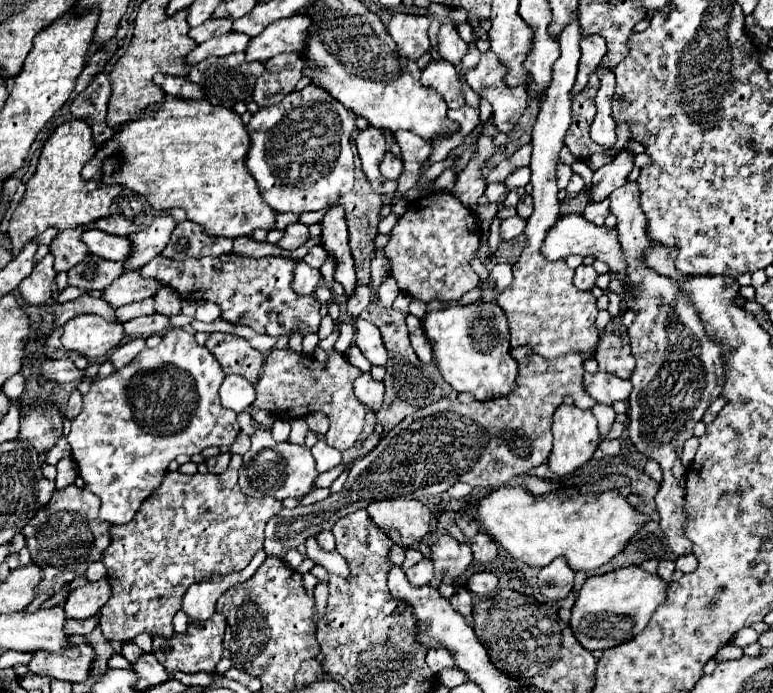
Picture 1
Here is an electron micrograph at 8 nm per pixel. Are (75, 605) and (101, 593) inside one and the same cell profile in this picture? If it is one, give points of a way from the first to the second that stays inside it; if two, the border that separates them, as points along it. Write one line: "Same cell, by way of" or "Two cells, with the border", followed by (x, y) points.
Same cell, by way of (93, 602), (99, 593)

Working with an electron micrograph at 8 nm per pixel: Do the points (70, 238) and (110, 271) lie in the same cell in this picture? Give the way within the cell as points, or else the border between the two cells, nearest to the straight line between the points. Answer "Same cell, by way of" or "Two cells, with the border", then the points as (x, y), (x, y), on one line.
Two cells, with the border (68, 272), (69, 269), (75, 267), (77, 263), (83, 261), (83, 259), (85, 259), (85, 257), (88, 257), (90, 254)

